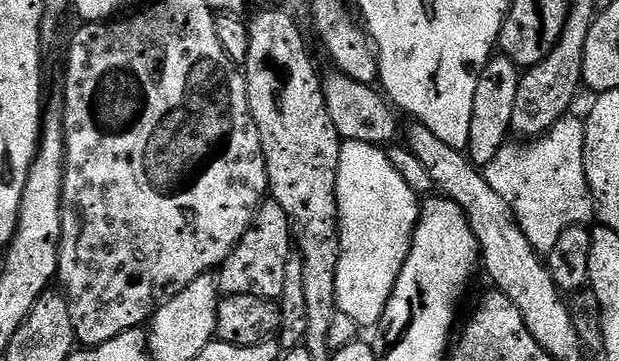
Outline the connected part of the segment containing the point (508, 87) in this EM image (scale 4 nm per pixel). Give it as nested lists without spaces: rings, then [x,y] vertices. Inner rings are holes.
[[[504,54],[494,55],[481,72],[479,86],[475,86],[475,107],[471,110],[471,138],[467,155],[469,161],[480,169],[486,168],[510,139],[515,114],[515,94],[519,94],[519,82],[523,72],[517,63]]]

